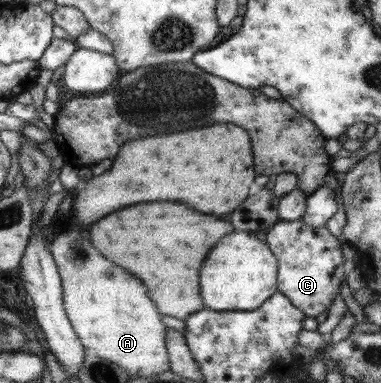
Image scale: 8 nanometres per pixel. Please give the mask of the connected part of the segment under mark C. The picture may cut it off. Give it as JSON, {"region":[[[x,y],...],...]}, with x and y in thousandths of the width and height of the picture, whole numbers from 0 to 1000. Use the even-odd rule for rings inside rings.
{"region":[[[795,572],[766,577],[732,577],[703,601],[701,627],[714,658],[732,674],[732,762],[748,768],[769,796],[787,804],[803,825],[829,830],[874,796],[874,786],[890,768],[895,736],[903,731],[906,700],[900,689],[900,637],[885,616],[874,616],[856,590],[806,590]]]}

